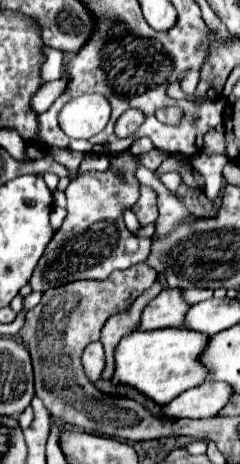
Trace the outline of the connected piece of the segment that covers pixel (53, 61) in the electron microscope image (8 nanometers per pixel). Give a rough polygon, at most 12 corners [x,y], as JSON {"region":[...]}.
{"region":[[43,46],[47,56],[41,76],[45,82],[65,74],[63,54]]}

